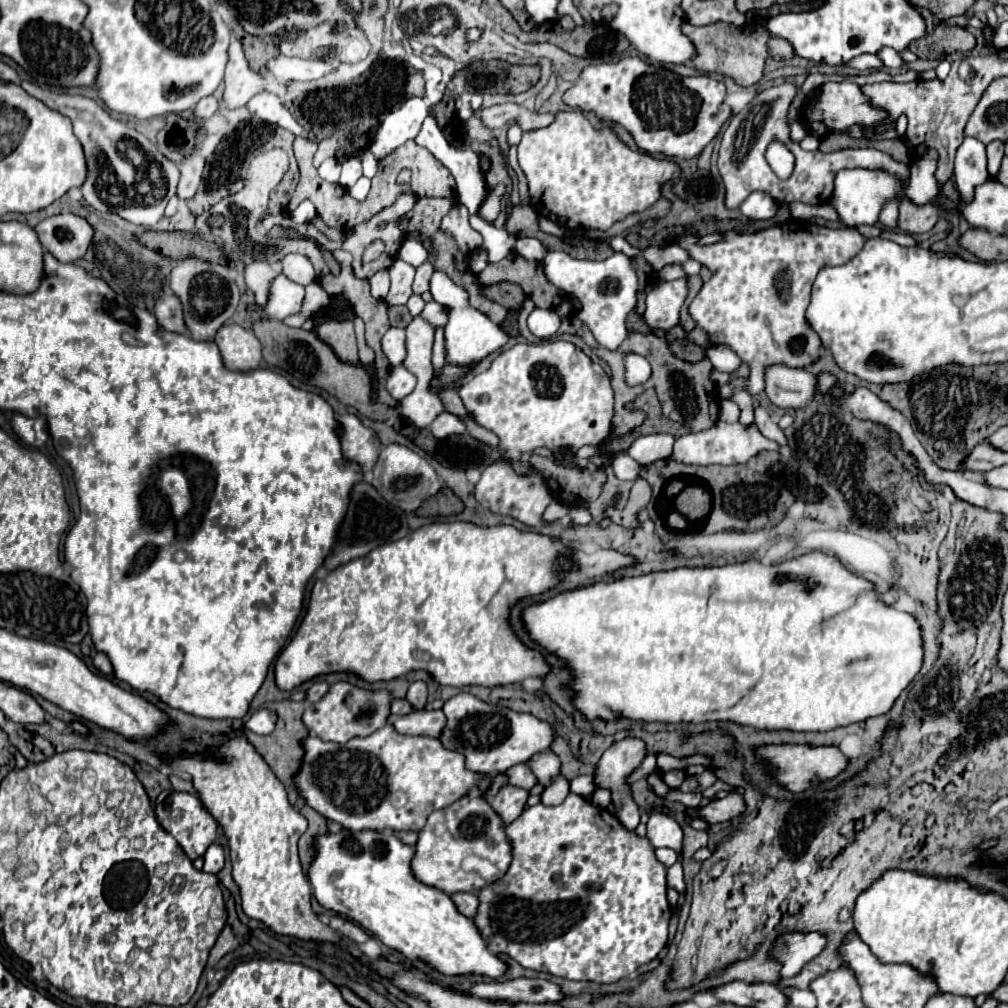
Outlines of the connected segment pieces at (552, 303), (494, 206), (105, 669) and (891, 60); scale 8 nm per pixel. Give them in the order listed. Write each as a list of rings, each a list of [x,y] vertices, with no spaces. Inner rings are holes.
[[[511,252],[507,258],[503,258],[497,264],[487,266],[483,272],[477,274],[481,286],[491,286],[497,282],[513,282],[519,284],[527,298],[531,298],[537,308],[557,308],[561,304],[561,290],[555,288],[547,276],[543,274],[543,266],[539,262],[525,260],[523,256],[517,256]]]
[[[505,184],[495,186],[494,190],[484,201],[484,206],[480,209],[480,211],[482,211],[482,219],[488,219],[488,222],[492,222],[497,218],[497,216],[499,216],[499,212],[501,212],[501,204],[503,204],[505,194],[507,194]]]
[[[97,652],[97,656],[93,658],[93,664],[95,664],[95,668],[97,668],[101,674],[111,674],[111,672],[113,672],[111,660],[109,660],[107,654],[103,654],[103,652]]]
[[[883,48],[883,50],[875,52],[875,56],[881,60],[881,64],[885,68],[901,68],[901,66],[905,66],[905,62],[897,56],[897,52],[893,48]]]

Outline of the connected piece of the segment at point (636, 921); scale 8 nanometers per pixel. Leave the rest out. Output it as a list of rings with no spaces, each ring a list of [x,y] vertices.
[[[569,794],[559,806],[537,804],[537,806],[527,808],[517,820],[513,820],[507,826],[507,836],[513,844],[513,862],[501,880],[489,884],[489,888],[483,888],[479,892],[481,904],[479,904],[477,916],[473,918],[493,952],[509,954],[523,968],[549,972],[553,976],[561,976],[561,978],[569,978],[569,980],[587,980],[587,982],[597,982],[597,984],[613,984],[623,978],[637,976],[639,966],[657,958],[657,954],[667,944],[667,926],[669,926],[669,918],[671,918],[671,906],[667,902],[667,884],[665,884],[667,868],[657,860],[655,848],[651,846],[651,842],[647,838],[641,838],[633,830],[627,830],[609,810],[597,808],[591,802],[587,802],[583,796],[577,796],[577,794]]]

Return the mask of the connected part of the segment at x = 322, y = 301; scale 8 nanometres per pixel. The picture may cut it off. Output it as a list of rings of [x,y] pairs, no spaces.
[[[313,282],[305,288],[305,300],[303,300],[303,306],[301,306],[301,312],[299,314],[293,314],[289,318],[285,318],[283,322],[287,326],[295,326],[299,328],[305,320],[309,320],[317,310],[325,308],[329,304],[329,296],[327,292],[319,286],[319,282]]]

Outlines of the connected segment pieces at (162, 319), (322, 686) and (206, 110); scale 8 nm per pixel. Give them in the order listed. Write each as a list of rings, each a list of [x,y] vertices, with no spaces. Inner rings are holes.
[[[161,296],[155,302],[155,316],[159,324],[169,330],[169,332],[185,332],[185,322],[183,322],[183,312],[181,312],[181,302],[177,296]]]
[[[315,682],[315,684],[311,684],[311,688],[305,692],[307,694],[307,700],[309,702],[317,702],[327,692],[327,688],[329,688],[327,682]]]
[[[207,96],[207,98],[201,98],[201,100],[197,102],[197,106],[193,108],[193,116],[195,116],[197,120],[207,120],[209,116],[213,116],[213,114],[217,112],[217,108],[219,108],[217,98],[215,98],[215,96]]]

